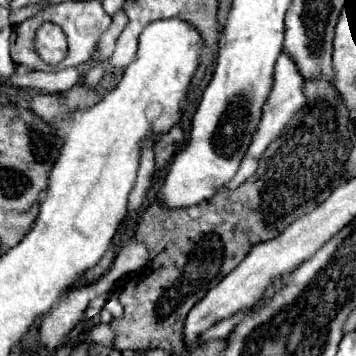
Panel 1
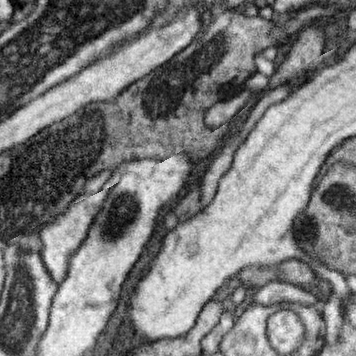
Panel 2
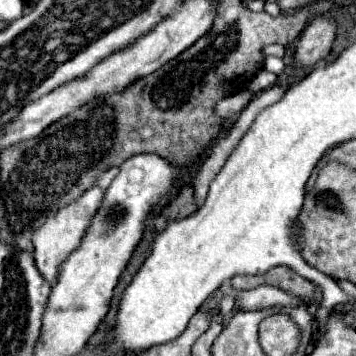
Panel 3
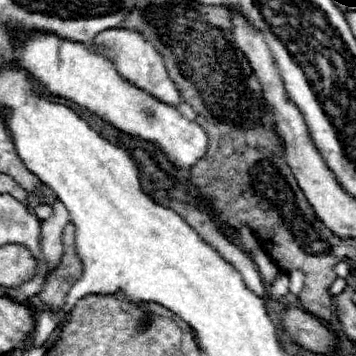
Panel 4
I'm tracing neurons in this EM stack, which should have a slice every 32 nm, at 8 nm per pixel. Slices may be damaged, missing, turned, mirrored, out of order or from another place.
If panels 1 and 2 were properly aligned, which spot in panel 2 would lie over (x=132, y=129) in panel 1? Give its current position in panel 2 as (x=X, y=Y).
(x=215, y=234)

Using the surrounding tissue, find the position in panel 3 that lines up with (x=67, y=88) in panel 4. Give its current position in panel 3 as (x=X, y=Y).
(x=99, y=297)

